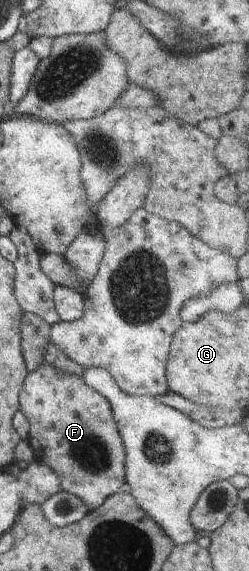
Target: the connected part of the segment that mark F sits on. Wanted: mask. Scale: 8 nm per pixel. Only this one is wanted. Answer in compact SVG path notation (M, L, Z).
M46 363L42 364L36 371L26 374L19 395L19 410L29 421L27 441L35 453L35 459L55 471L62 491L79 497L89 511L100 507L108 497L126 488L125 449L111 405L97 391L88 387L81 377L63 374Z

